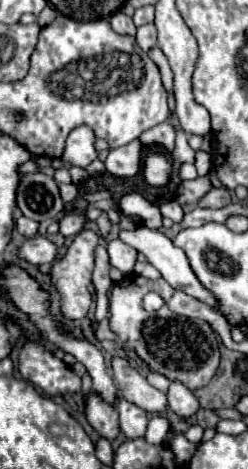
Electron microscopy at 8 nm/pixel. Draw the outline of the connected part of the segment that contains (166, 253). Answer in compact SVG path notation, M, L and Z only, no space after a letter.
M140 225L140 227L134 227L134 229L120 229L120 233L118 233L118 237L120 237L120 241L124 241L124 243L128 243L130 247L134 247L138 253L142 253L142 255L146 255L146 259L148 259L148 263L152 263L160 273L162 273L162 277L174 287L174 289L178 289L178 291L182 291L182 293L186 293L186 295L190 295L190 297L196 297L198 301L202 301L202 303L206 303L212 311L220 311L220 301L214 297L214 293L210 291L210 289L206 289L200 281L198 281L198 277L194 275L194 271L190 269L190 263L186 261L186 253L182 253L182 249L178 249L162 231L158 231L158 229L148 229L148 227L144 227L144 225Z

